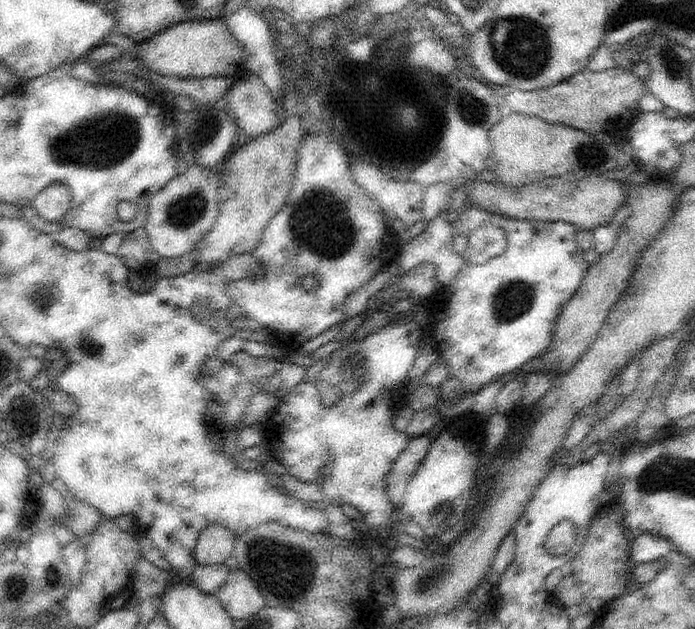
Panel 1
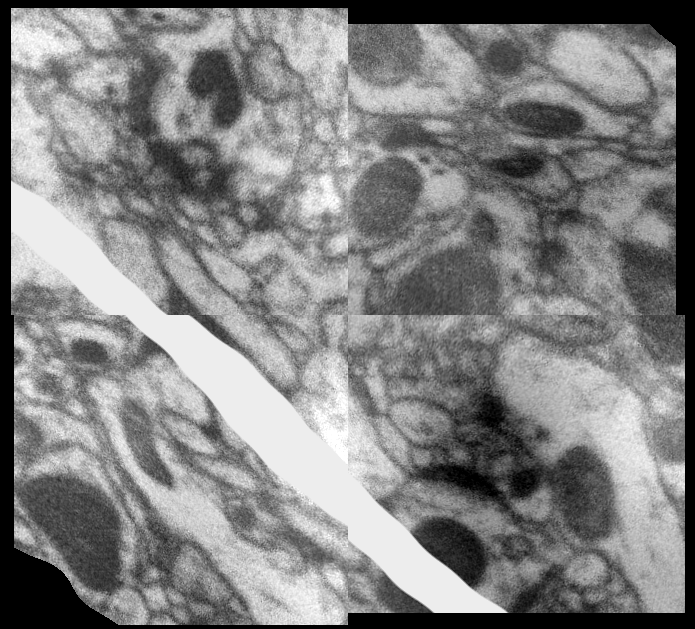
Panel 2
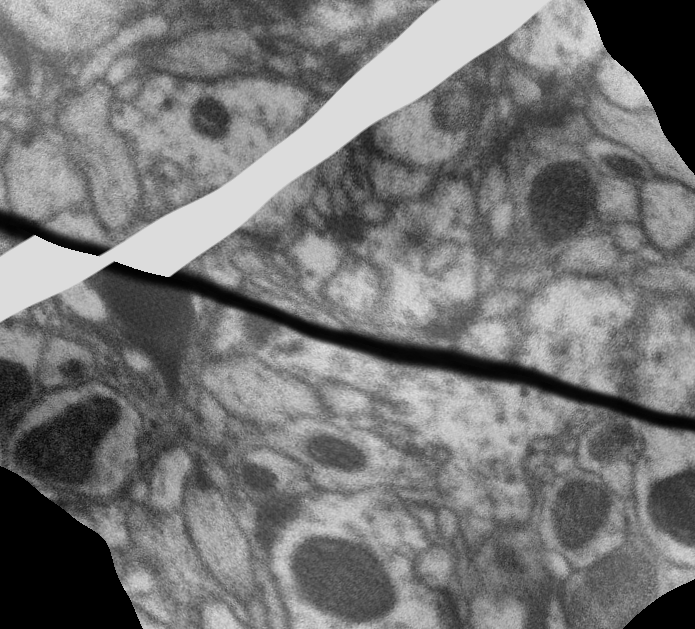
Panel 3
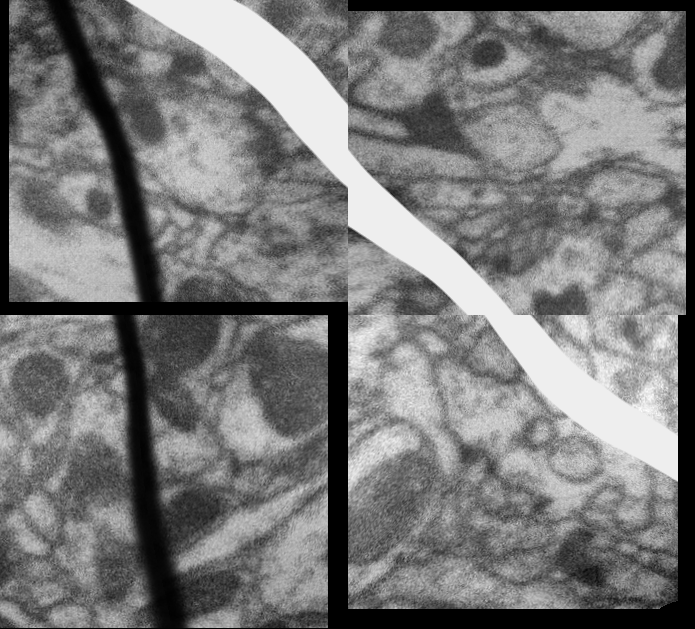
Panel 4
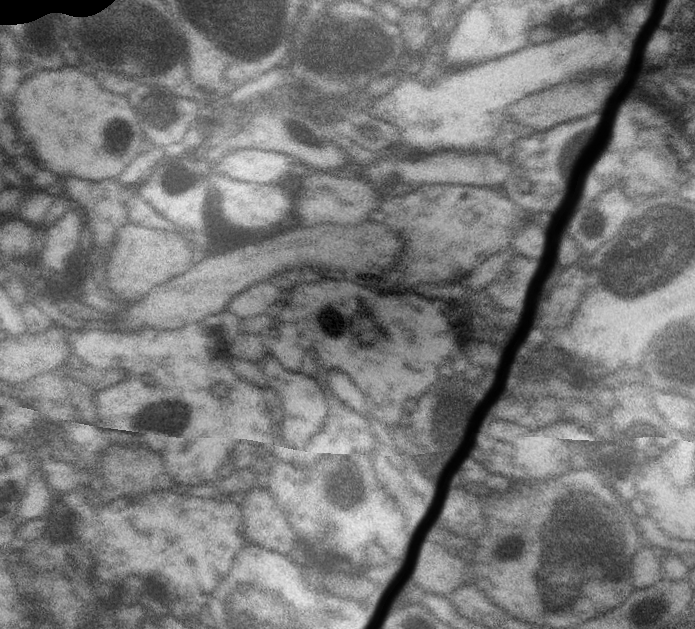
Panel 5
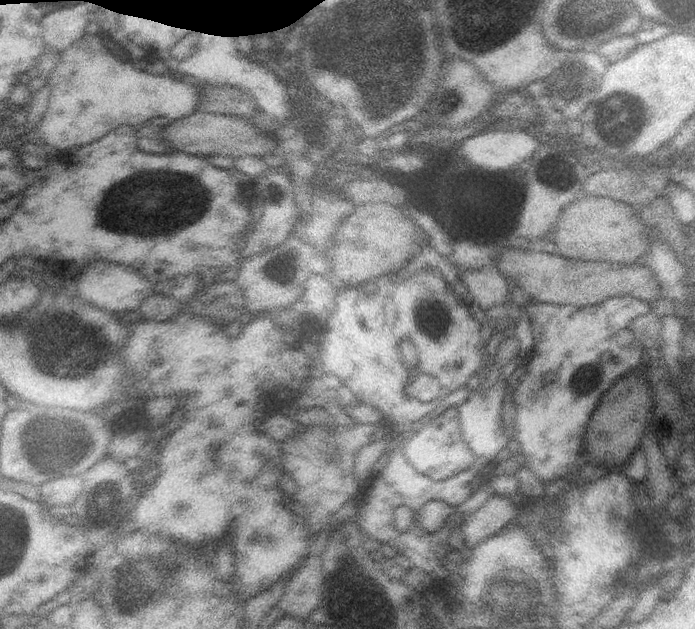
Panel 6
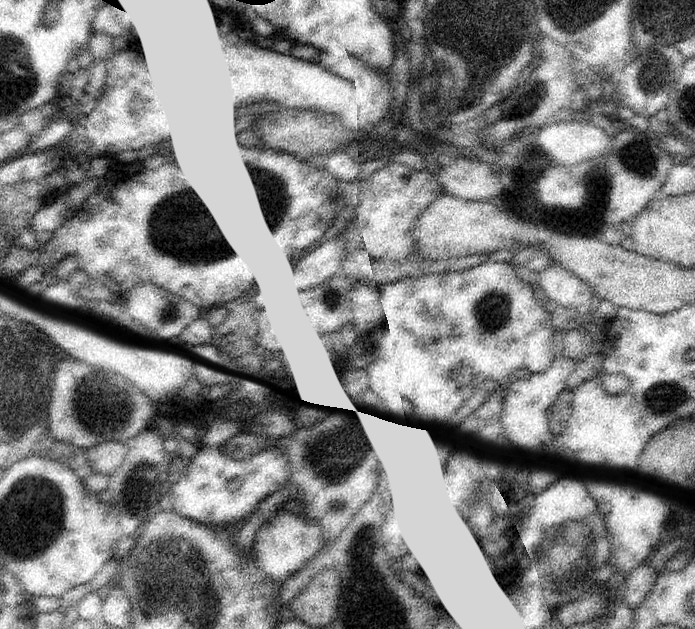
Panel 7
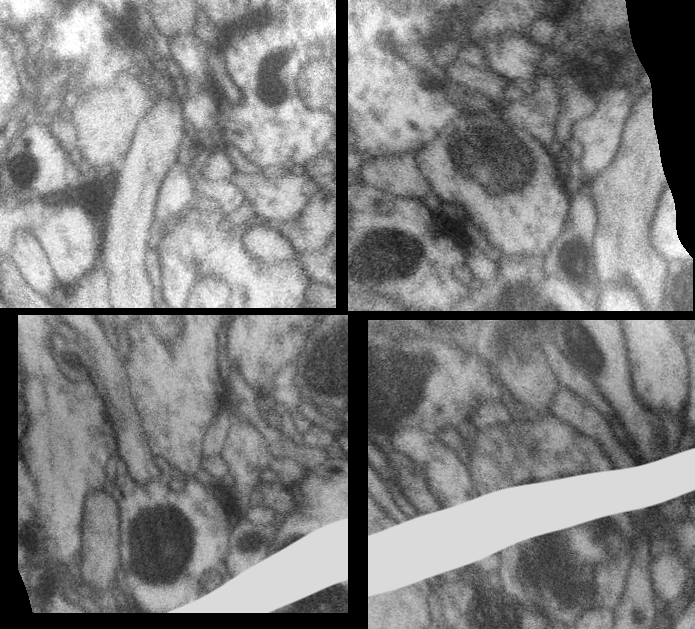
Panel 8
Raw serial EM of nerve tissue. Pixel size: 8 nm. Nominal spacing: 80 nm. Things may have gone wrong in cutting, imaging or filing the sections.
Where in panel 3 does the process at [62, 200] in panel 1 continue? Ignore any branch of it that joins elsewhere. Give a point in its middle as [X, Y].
[435, 565]

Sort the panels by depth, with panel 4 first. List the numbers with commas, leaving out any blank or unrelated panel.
4, 2, 8, 5, 7, 6, 3, 1

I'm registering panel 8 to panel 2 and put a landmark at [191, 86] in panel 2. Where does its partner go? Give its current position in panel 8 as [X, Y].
[268, 56]

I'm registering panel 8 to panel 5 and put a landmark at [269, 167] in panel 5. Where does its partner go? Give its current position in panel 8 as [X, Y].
[30, 259]

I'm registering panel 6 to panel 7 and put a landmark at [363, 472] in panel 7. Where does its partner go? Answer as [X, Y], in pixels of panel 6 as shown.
[341, 476]

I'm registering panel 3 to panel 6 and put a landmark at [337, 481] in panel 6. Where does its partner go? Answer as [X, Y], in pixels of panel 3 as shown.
[474, 346]

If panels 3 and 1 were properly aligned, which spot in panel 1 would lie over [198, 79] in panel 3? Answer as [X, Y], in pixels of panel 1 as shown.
[556, 310]

